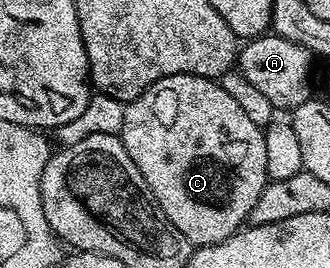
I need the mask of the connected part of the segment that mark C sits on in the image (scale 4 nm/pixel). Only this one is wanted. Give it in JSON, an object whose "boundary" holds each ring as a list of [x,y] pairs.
{"boundary":[[[176,74],[151,84],[151,88],[147,88],[138,98],[134,98],[132,102],[126,105],[119,137],[123,148],[127,148],[127,156],[131,156],[135,168],[139,168],[143,180],[147,180],[147,188],[151,188],[157,201],[157,207],[165,213],[167,220],[171,220],[171,224],[175,224],[175,228],[179,228],[179,232],[183,232],[185,239],[194,248],[214,246],[242,229],[246,225],[251,208],[255,208],[255,202],[259,200],[265,183],[269,181],[264,129],[257,126],[255,120],[249,119],[243,113],[243,108],[239,108],[239,103],[232,96],[227,96],[227,92],[222,88],[220,81],[212,78],[204,78],[194,74]]]}

